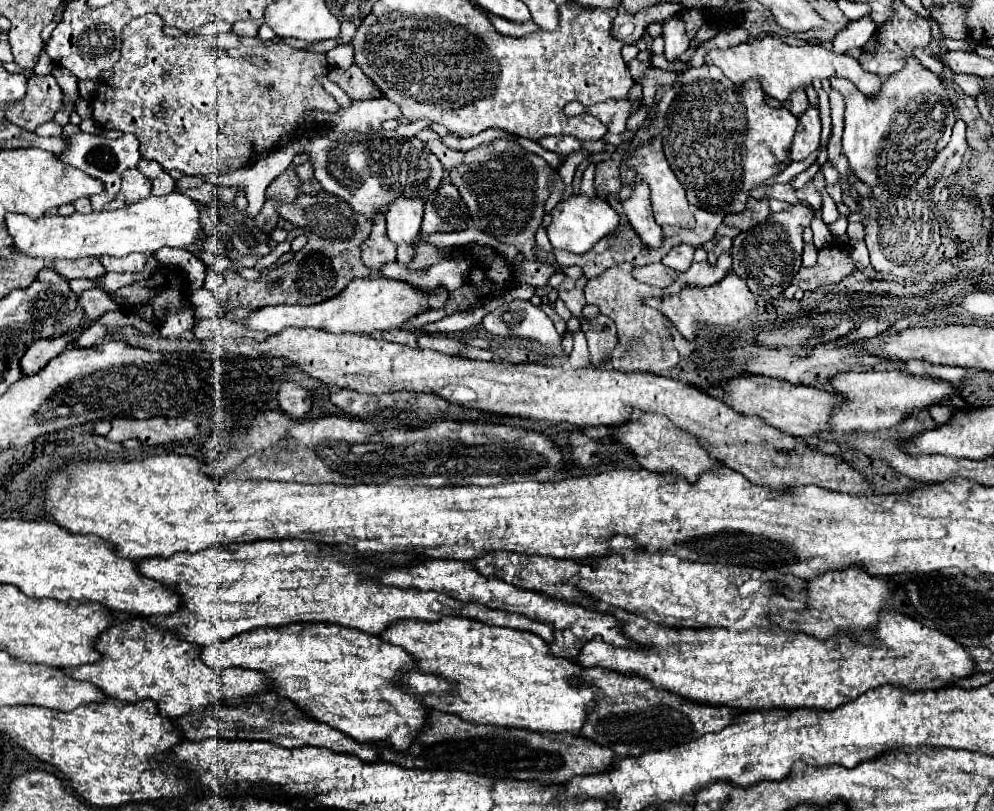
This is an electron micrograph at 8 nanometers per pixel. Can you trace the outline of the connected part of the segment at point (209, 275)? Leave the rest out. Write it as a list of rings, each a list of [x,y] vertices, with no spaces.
[[[206,267],[206,281],[204,281],[204,287],[210,289],[210,291],[214,291],[214,289],[216,289],[218,285],[222,285],[222,283],[224,283],[224,275],[212,271],[212,267]]]

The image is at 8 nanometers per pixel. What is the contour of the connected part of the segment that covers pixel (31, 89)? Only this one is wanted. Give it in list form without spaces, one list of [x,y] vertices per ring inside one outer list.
[[[34,75],[28,79],[26,97],[18,105],[6,109],[6,121],[34,131],[38,125],[52,121],[54,113],[62,107],[62,91],[52,75]]]

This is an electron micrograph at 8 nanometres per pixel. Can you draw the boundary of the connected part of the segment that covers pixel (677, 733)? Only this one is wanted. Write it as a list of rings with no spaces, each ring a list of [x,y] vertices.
[[[582,667],[582,681],[598,685],[602,689],[602,701],[590,709],[580,737],[612,749],[618,757],[638,757],[638,753],[684,745],[706,733],[722,731],[742,713],[742,709],[726,709],[722,705],[698,705],[696,701],[686,701],[676,693],[666,693],[666,689],[650,685],[642,677],[626,677],[626,673],[612,673],[602,667]]]

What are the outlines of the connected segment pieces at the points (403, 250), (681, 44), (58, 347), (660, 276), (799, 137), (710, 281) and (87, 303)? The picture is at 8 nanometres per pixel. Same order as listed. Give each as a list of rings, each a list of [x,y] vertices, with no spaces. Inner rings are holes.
[[[402,244],[398,247],[398,263],[402,263],[402,265],[408,265],[412,259],[414,259],[415,255],[415,244]]]
[[[672,15],[662,25],[662,39],[664,39],[666,59],[676,61],[690,47],[690,41],[688,41],[686,29],[684,29],[684,19],[678,15]]]
[[[72,333],[62,335],[62,337],[52,337],[52,339],[38,339],[34,341],[28,351],[24,353],[20,367],[22,373],[38,373],[50,359],[54,359],[58,353],[62,353],[68,347],[68,341],[72,339]]]
[[[650,263],[650,265],[644,265],[644,267],[634,267],[634,273],[632,277],[640,283],[646,283],[646,285],[652,285],[652,287],[668,287],[670,283],[676,281],[678,273],[672,271],[670,267],[662,265],[662,263]]]
[[[810,105],[804,117],[798,119],[798,133],[792,141],[790,159],[808,157],[812,151],[818,149],[818,145],[820,145],[820,117],[818,117],[818,109]]]
[[[722,253],[714,265],[710,265],[708,261],[704,261],[704,263],[692,263],[690,269],[688,269],[686,273],[682,273],[674,285],[670,285],[670,287],[672,287],[672,293],[678,293],[678,291],[680,291],[682,287],[686,287],[686,285],[694,285],[694,287],[714,285],[714,283],[718,283],[730,269],[732,269],[730,253]]]
[[[98,287],[90,289],[90,291],[84,291],[82,297],[78,299],[78,305],[86,311],[86,317],[88,317],[88,321],[82,323],[84,327],[90,325],[90,321],[102,317],[108,311],[122,309],[122,305],[118,305],[118,301],[112,297],[110,291],[104,291],[104,289],[98,289]]]

